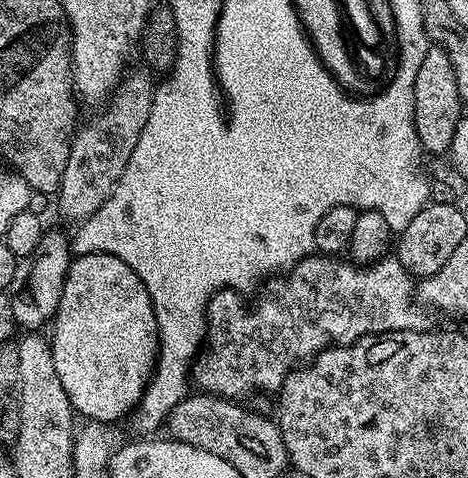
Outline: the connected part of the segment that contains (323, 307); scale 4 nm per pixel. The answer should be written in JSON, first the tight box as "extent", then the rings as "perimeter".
{"extent":[192,256,432,400],"perimeter":[[[309,256],[301,258],[281,276],[271,277],[261,290],[262,295],[255,300],[251,310],[242,299],[245,297],[234,289],[219,291],[207,304],[206,341],[192,367],[193,385],[201,393],[242,400],[245,394],[254,394],[257,390],[277,392],[292,371],[317,358],[329,346],[353,346],[362,338],[397,330],[428,330],[432,326],[431,315],[412,301],[416,282],[397,256],[385,256],[359,266],[338,256]]]}

